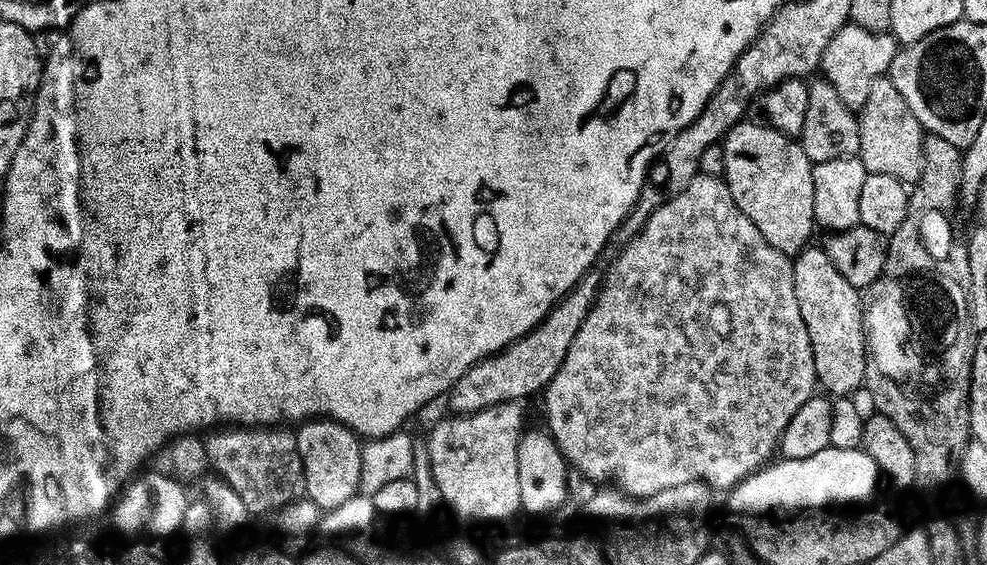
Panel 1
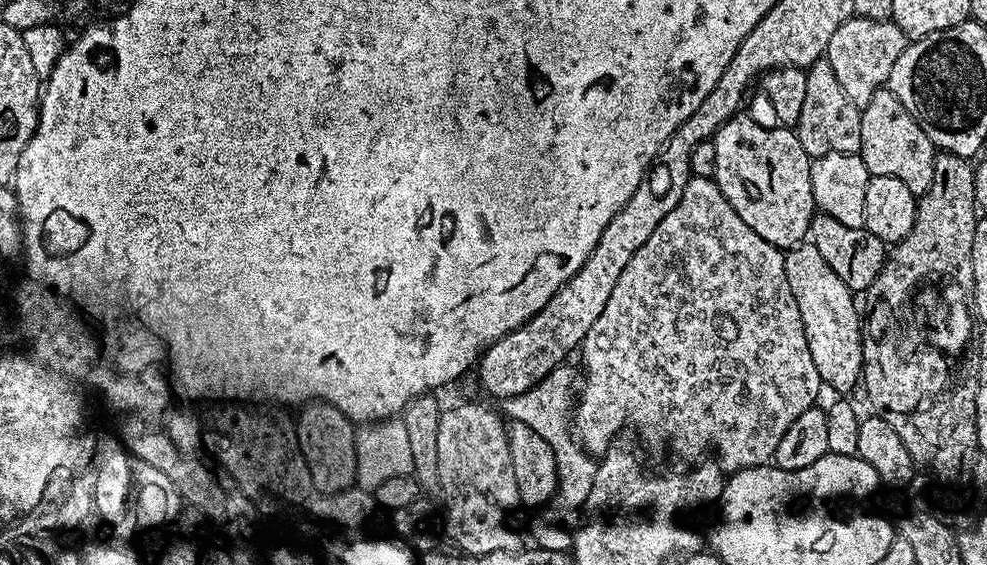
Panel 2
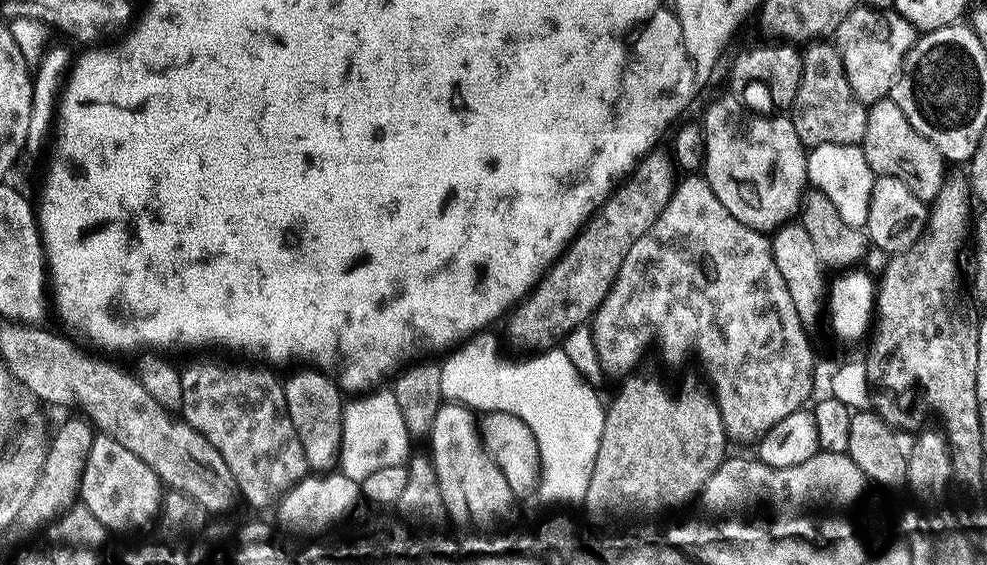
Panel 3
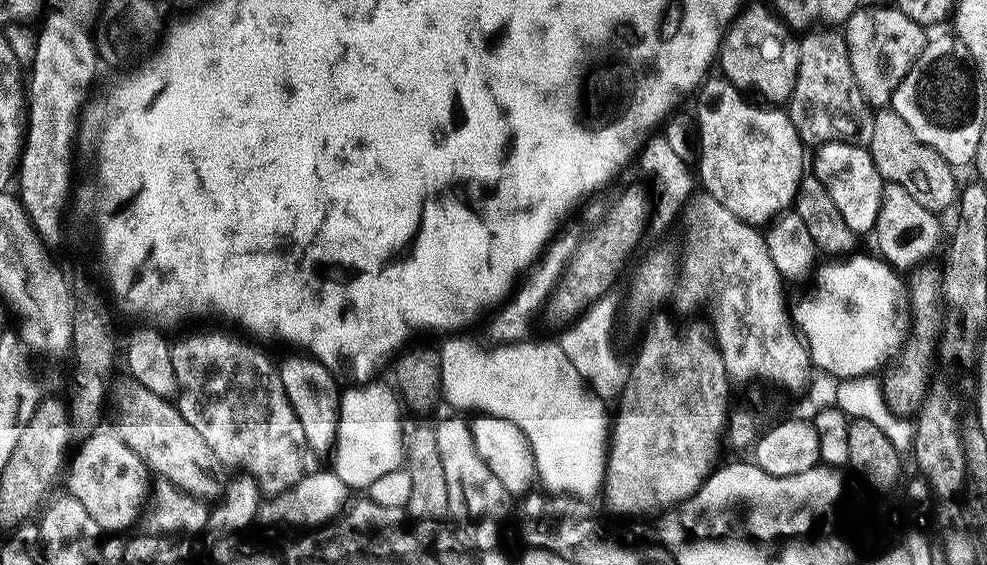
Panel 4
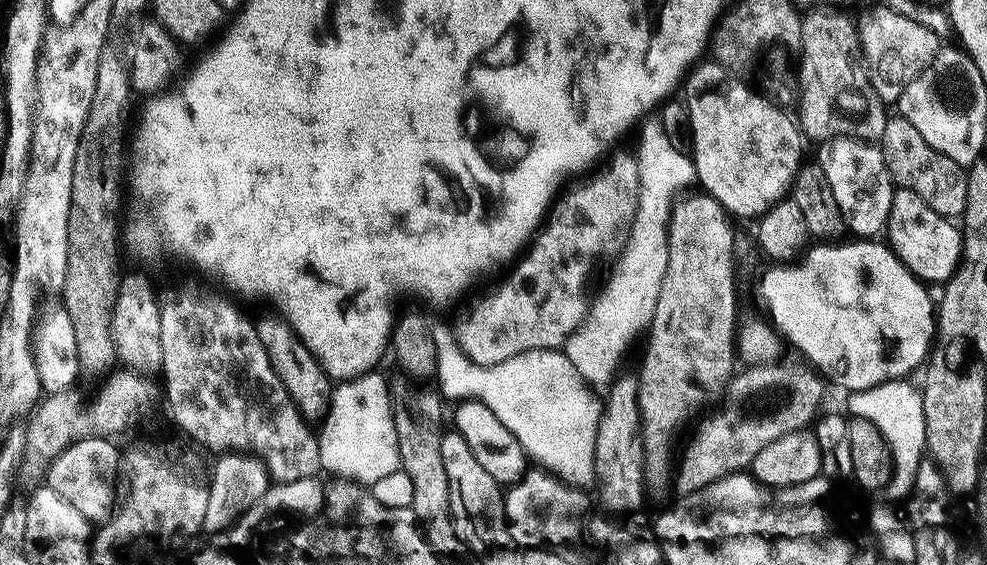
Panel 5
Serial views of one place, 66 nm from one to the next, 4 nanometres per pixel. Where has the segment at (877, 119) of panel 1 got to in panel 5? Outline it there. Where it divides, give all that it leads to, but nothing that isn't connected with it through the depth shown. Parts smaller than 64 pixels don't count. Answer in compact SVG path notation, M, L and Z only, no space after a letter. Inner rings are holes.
M899 114L889 115L878 141L880 157L892 175L893 185L910 190L926 202L926 206L933 208L939 216L956 218L963 213L966 206L967 175L946 154L934 150L918 130L914 130L912 123Z

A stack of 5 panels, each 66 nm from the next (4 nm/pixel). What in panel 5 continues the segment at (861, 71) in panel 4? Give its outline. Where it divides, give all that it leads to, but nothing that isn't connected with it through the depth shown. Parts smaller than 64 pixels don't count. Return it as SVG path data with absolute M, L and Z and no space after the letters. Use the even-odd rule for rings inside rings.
M895 7L868 8L855 21L859 55L864 55L868 67L871 95L885 106L895 105L906 85L924 65L932 61L938 51L938 36L916 20L915 15L904 16ZM872 87L872 89L870 88Z

